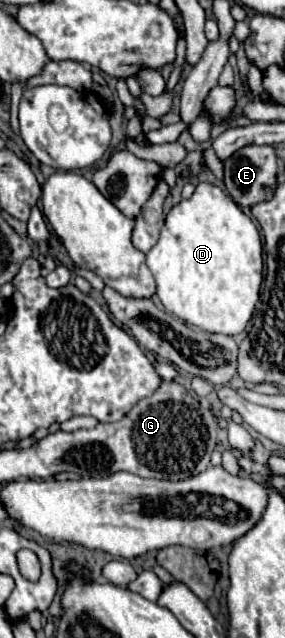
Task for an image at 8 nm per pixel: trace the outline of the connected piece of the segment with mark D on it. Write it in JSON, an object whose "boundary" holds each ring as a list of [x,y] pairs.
{"boundary":[[[197,183],[189,199],[181,199],[167,215],[157,245],[147,253],[147,267],[157,281],[157,297],[165,311],[177,315],[189,325],[207,333],[239,335],[259,301],[263,281],[263,247],[255,223],[229,199],[229,195],[211,183]]]}

